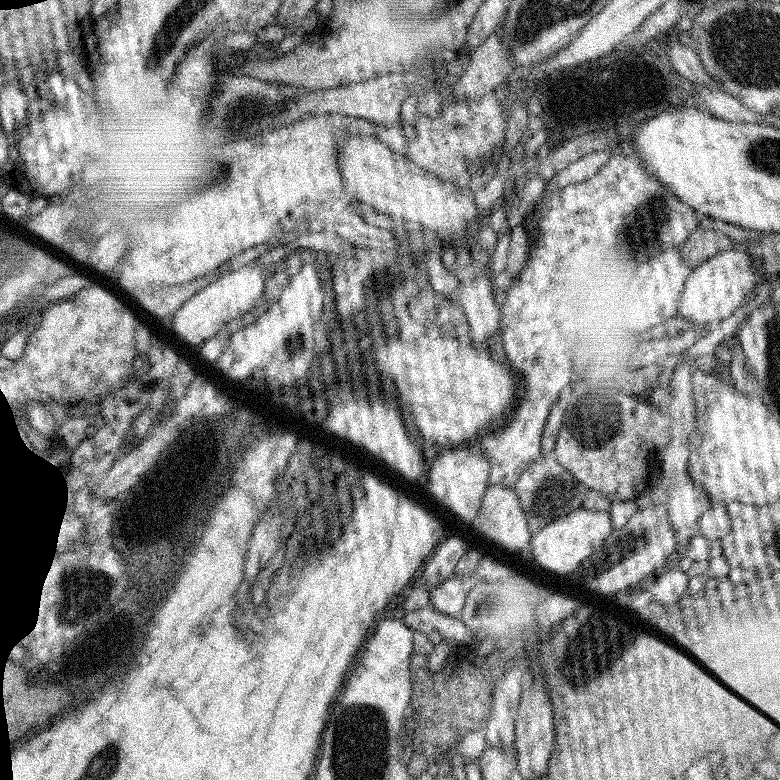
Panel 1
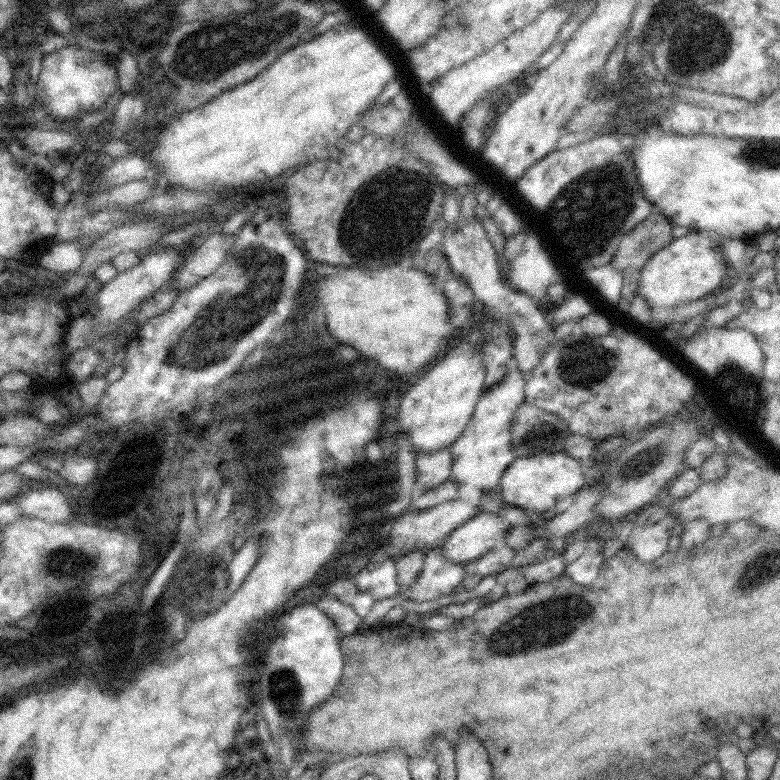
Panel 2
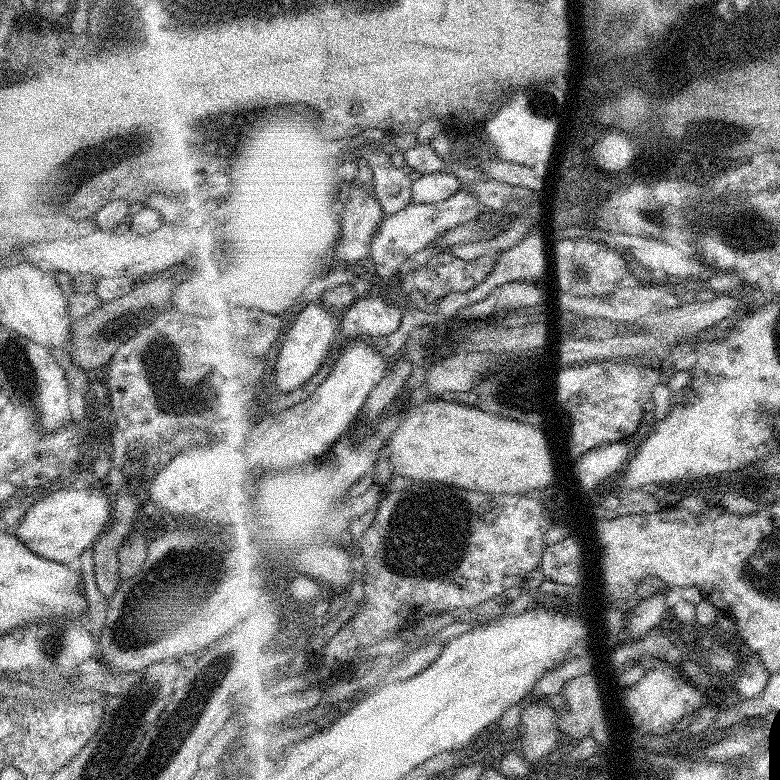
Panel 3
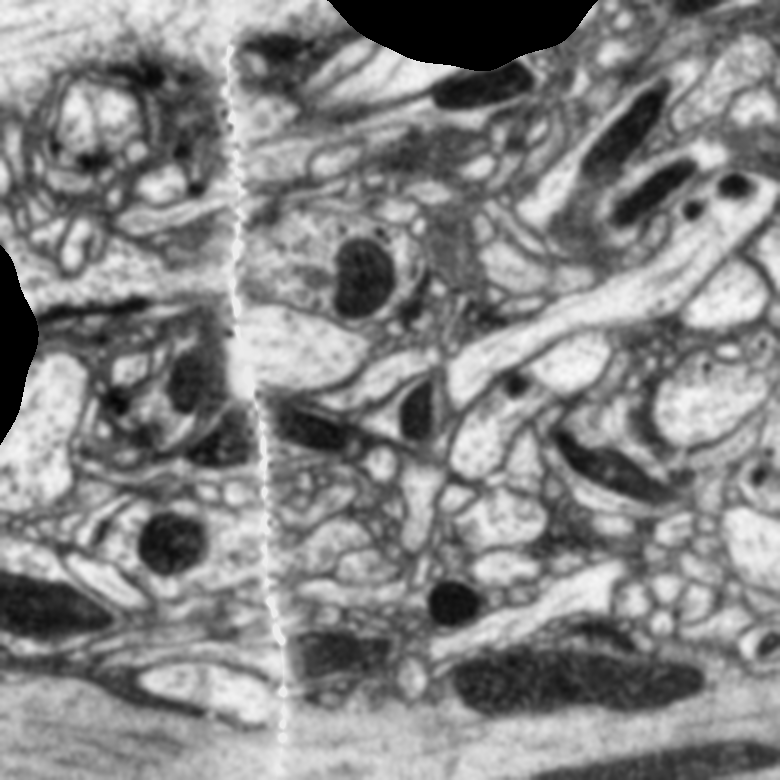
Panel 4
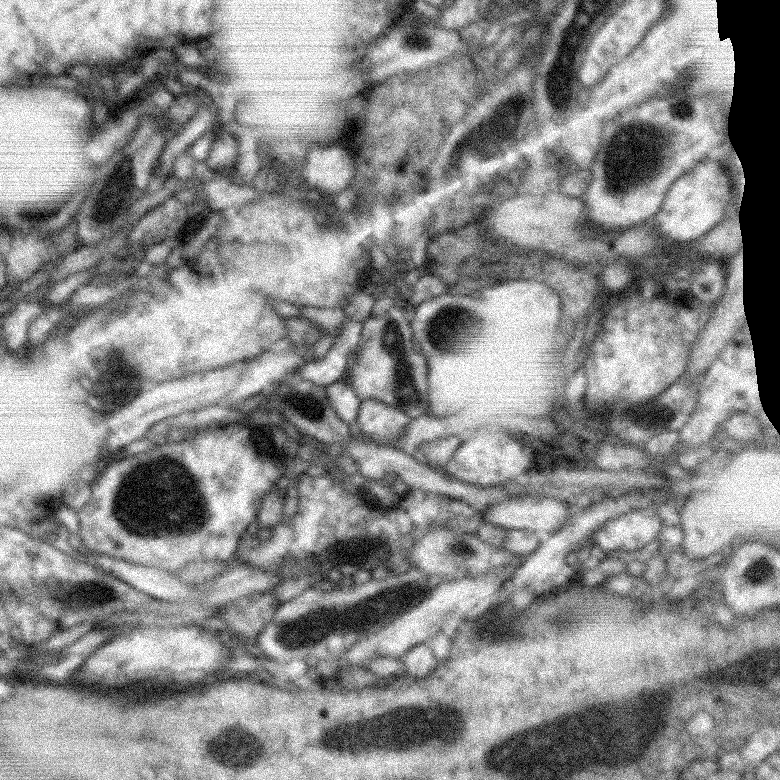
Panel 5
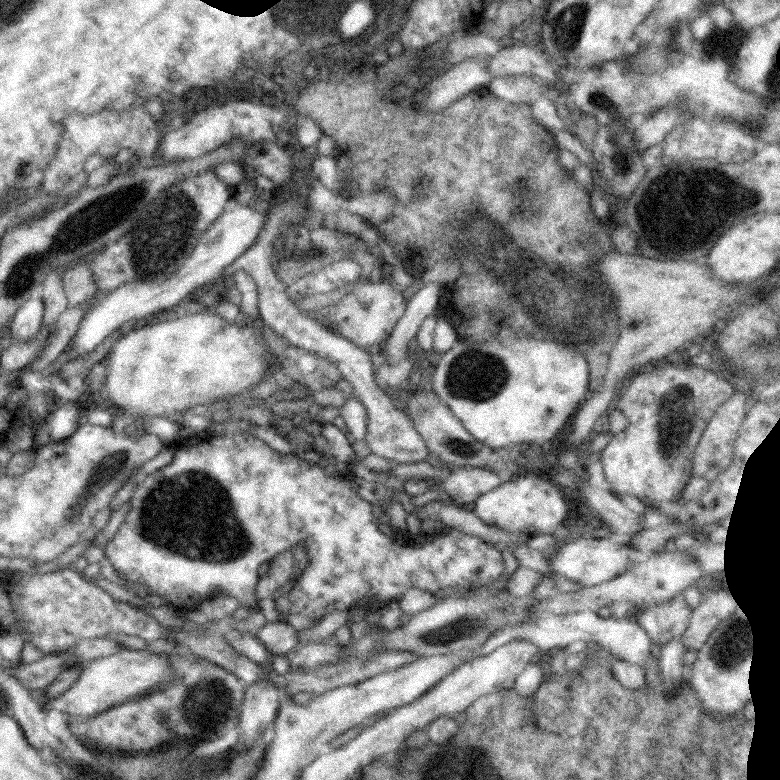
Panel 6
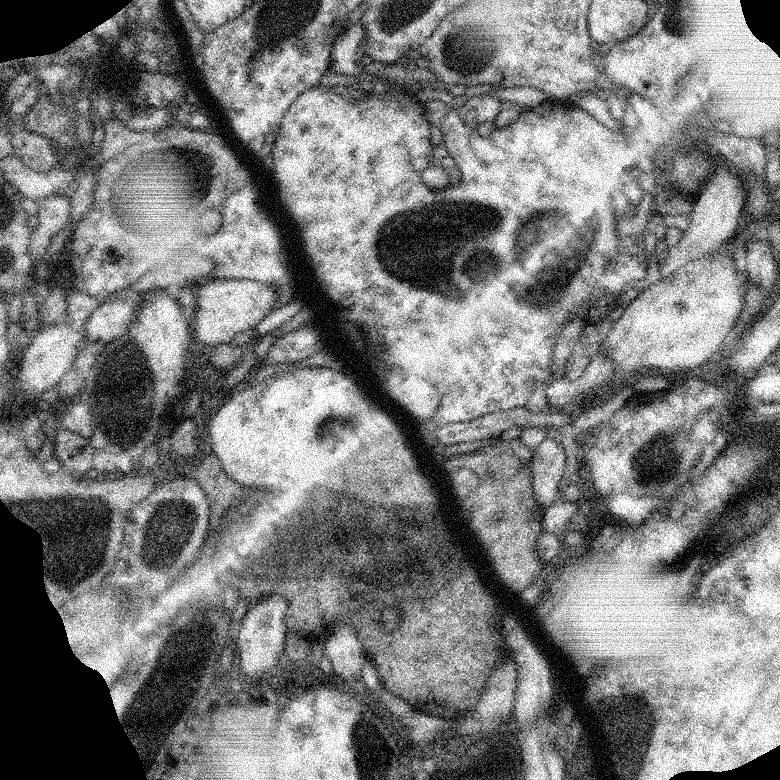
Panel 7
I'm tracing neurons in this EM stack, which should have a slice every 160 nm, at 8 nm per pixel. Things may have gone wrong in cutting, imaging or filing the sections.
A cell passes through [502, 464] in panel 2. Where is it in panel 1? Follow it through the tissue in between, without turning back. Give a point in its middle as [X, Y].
[500, 530]

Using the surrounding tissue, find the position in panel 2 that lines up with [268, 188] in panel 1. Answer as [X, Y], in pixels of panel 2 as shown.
[251, 126]

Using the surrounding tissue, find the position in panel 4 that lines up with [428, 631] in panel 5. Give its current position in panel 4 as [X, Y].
[436, 677]

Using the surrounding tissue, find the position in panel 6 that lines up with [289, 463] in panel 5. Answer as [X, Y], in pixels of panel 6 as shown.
[310, 497]

